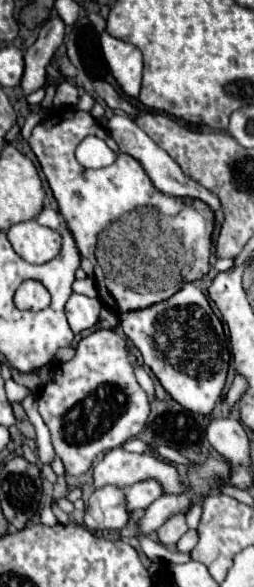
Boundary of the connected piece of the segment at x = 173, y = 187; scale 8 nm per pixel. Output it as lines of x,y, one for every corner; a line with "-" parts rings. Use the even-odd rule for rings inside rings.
113,115
113,117
107,121
107,129
109,129
109,135
113,135
113,139
117,141
119,149
141,163
141,167
145,169
145,173
149,175
149,179
151,179
151,183
157,187
157,191
161,191
161,193
165,193
165,195
175,195
175,197
201,199
201,201
205,201
213,211
219,209
219,199
217,199
211,191
205,191
205,187
201,187
199,183
193,183
193,179
189,179
187,175
183,175
183,171
177,167
177,163
175,163
165,151
161,151
161,149
153,143
153,139
135,125
135,121
133,121
131,117
127,117
127,115

